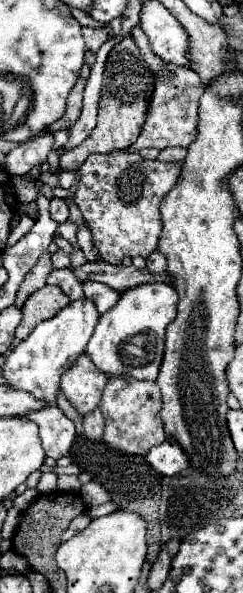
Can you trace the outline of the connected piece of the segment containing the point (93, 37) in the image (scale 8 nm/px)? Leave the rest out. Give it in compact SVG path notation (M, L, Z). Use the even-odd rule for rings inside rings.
M106 26L106 28L82 28L82 34L86 40L86 64L94 66L96 50L110 38L110 26Z

